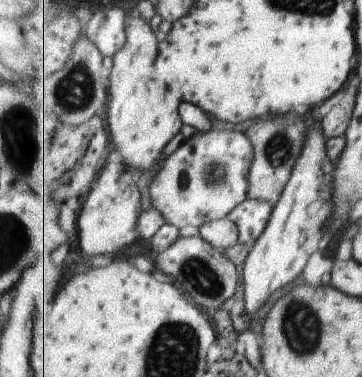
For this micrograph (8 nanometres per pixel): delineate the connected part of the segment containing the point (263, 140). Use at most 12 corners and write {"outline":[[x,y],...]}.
{"outline":[[275,116],[244,132],[254,146],[248,199],[280,202],[305,119]]}

